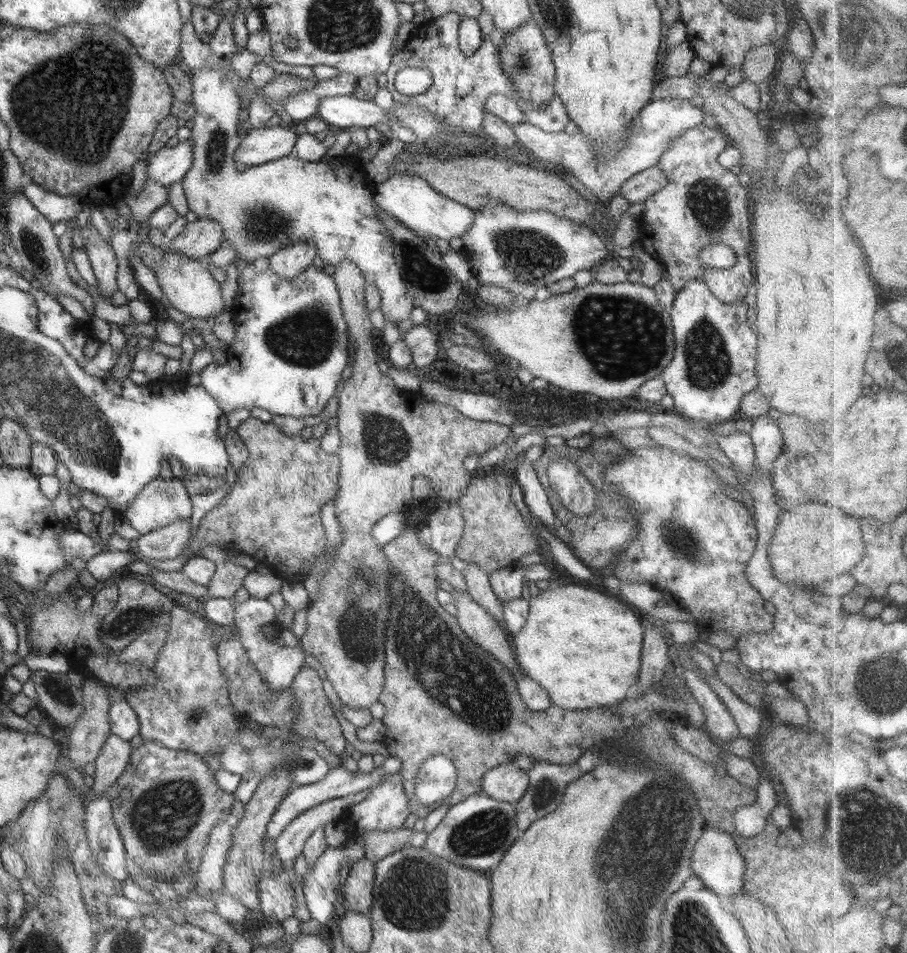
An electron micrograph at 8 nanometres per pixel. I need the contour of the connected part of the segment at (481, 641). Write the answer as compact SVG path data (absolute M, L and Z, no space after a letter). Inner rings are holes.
M455 589L451 593L452 604L458 612L455 617L464 634L482 650L489 652L514 677L520 678L522 670L514 658L509 633L468 593L462 595Z

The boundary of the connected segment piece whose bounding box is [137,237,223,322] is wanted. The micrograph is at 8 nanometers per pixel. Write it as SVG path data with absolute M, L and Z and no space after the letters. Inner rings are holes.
M148 237L137 244L138 256L145 266L151 268L156 280L165 296L165 303L186 316L195 319L206 319L218 317L222 313L222 294L220 285L209 272L204 260L193 260L178 252L160 250L150 244ZM151 256L153 259L151 260Z

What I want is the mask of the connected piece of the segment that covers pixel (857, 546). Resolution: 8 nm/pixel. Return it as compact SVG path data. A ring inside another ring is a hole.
M806 502L798 506L794 512L786 512L779 516L776 532L770 538L768 545L768 556L771 562L774 576L779 581L786 584L800 584L803 587L813 587L816 584L826 582L832 576L842 576L846 572L852 572L858 564L865 560L867 555L867 544L862 530L860 518L844 512L840 506L832 508L826 504L816 504L816 502Z

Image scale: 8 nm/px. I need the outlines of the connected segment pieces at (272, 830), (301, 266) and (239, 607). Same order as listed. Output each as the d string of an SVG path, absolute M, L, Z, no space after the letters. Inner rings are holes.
M339 766L330 770L326 778L320 782L306 784L304 786L297 785L294 789L290 789L290 791L286 793L286 797L284 797L282 803L276 807L276 811L274 811L270 822L267 824L262 845L265 842L265 838L278 838L292 820L302 813L306 813L309 809L336 798L344 798L349 795L354 796L356 793L366 790L370 791L372 786L376 786L379 782L384 782L388 776L389 774L386 774L381 768L374 770L374 772L370 772L370 774L364 774L364 772L360 771L350 772L350 770L346 770L346 768Z
M311 240L295 242L269 258L269 269L274 270L280 279L296 279L302 270L310 269L316 256L316 247Z
M248 599L245 603L236 603L234 626L240 632L239 639L242 646L246 649L248 659L255 664L256 670L270 690L273 692L283 692L285 688L291 686L293 678L298 674L298 669L304 666L304 653L296 647L288 647L282 643L268 640L262 632L262 626L275 623L277 625L277 610L274 605L266 599Z

